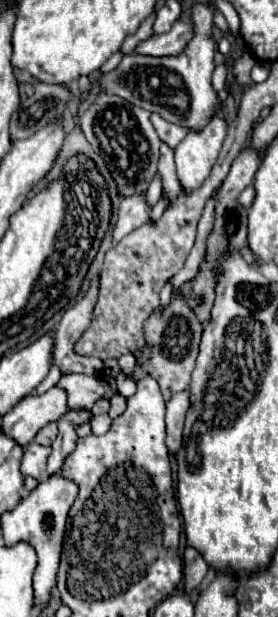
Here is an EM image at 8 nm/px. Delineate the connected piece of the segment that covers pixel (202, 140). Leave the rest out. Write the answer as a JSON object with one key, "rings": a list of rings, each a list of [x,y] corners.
{"rings":[[[214,116],[202,132],[188,132],[186,138],[174,148],[178,180],[186,194],[204,184],[212,166],[216,164],[224,138],[226,122],[220,116]]]}

